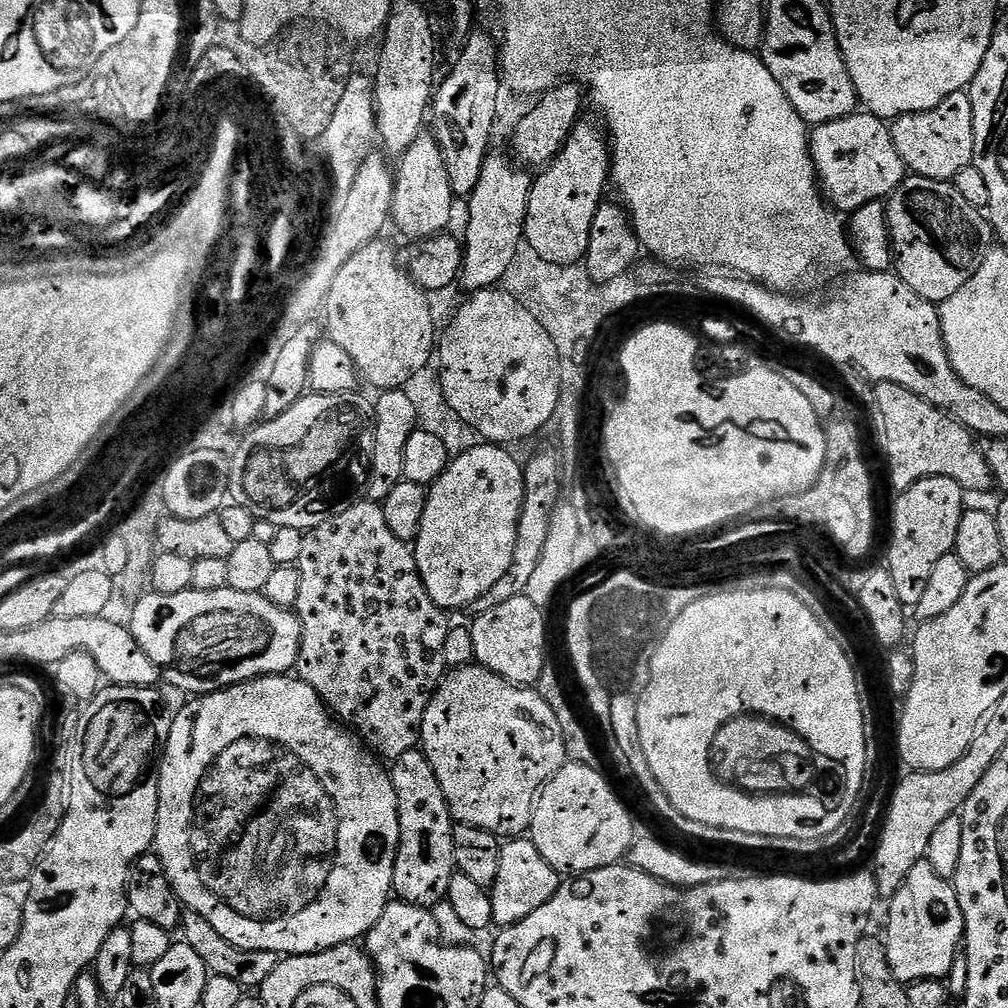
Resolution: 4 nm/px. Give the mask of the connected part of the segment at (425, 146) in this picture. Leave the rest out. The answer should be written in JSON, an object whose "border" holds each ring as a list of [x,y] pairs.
{"border":[[[425,130],[414,138],[414,142],[399,157],[400,165],[395,165],[395,184],[391,223],[412,242],[429,240],[431,236],[441,235],[452,220],[454,197],[450,178],[446,174],[446,162],[436,141],[436,133]]]}

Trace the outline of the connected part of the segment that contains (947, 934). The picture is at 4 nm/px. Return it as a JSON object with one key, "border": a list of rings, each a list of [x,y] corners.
{"border":[[[925,858],[910,870],[888,904],[890,908],[884,941],[887,961],[896,980],[909,984],[916,980],[945,979],[956,948],[961,946],[964,937],[964,919],[953,883],[936,874]]]}

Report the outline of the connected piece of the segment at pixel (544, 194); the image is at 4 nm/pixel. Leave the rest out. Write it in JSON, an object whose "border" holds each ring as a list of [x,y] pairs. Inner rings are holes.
{"border":[[[577,123],[569,134],[563,150],[556,155],[556,159],[533,179],[532,189],[528,195],[524,240],[531,252],[538,254],[538,258],[546,258],[546,262],[554,262],[558,266],[580,264],[583,261],[590,246],[590,222],[594,222],[594,214],[605,199],[604,187],[609,187],[610,184],[612,154],[609,141],[599,123],[598,125],[584,123]]]}

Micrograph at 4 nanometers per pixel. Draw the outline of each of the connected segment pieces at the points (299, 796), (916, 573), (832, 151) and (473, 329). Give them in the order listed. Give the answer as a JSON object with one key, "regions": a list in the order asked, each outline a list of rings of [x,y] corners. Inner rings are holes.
{"regions":[[[[292,674],[260,676],[244,684],[233,684],[230,688],[189,699],[185,708],[172,717],[170,738],[159,761],[160,801],[154,855],[162,862],[164,877],[176,891],[181,905],[189,912],[202,914],[202,918],[206,918],[206,922],[210,922],[230,946],[244,952],[270,950],[284,958],[305,956],[359,941],[359,936],[360,939],[367,937],[374,922],[382,918],[382,910],[386,910],[393,895],[394,862],[400,841],[398,798],[394,794],[392,777],[364,741],[334,719],[320,695],[307,682]]],[[[931,476],[914,482],[914,486],[895,498],[886,567],[890,578],[894,578],[894,590],[898,598],[904,603],[905,609],[912,610],[922,599],[934,566],[956,547],[958,522],[962,522],[962,514],[966,511],[966,493],[961,484],[954,482],[954,478]]],[[[857,110],[846,118],[815,125],[810,132],[810,151],[820,190],[825,200],[841,214],[857,212],[875,200],[887,201],[892,191],[906,179],[906,169],[898,154],[898,146],[894,146],[891,127],[867,110]]],[[[503,287],[482,288],[471,293],[472,296],[464,305],[455,309],[452,321],[443,329],[442,335],[438,340],[438,364],[440,360],[440,375],[438,381],[442,390],[445,392],[446,402],[453,408],[454,413],[458,414],[464,424],[470,425],[480,438],[489,444],[501,446],[512,446],[515,440],[528,440],[535,432],[544,432],[550,422],[551,415],[554,414],[555,407],[558,406],[560,396],[560,379],[562,377],[562,361],[550,334],[538,322],[536,312],[533,309],[522,306],[518,298],[514,298],[510,293],[504,291]]]]}

